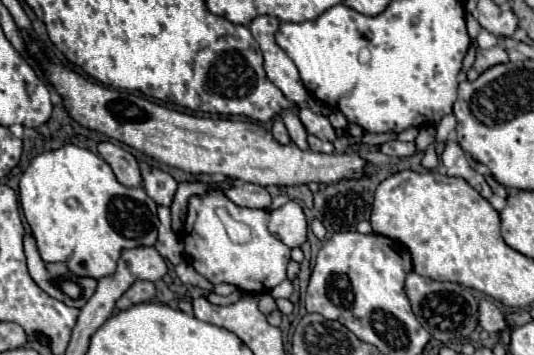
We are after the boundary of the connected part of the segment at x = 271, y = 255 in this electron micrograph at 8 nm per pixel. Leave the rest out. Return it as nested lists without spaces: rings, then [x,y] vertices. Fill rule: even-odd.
[[[210,192],[204,196],[192,196],[188,206],[188,218],[194,220],[192,224],[186,224],[184,252],[188,262],[194,266],[194,270],[200,276],[204,276],[208,282],[232,284],[248,294],[266,294],[288,278],[286,264],[290,260],[290,248],[268,232],[266,210],[238,208],[222,192]],[[216,208],[226,208],[234,220],[246,222],[250,228],[258,226],[258,232],[252,232],[252,238],[248,242],[232,242],[224,224],[216,214]]]

